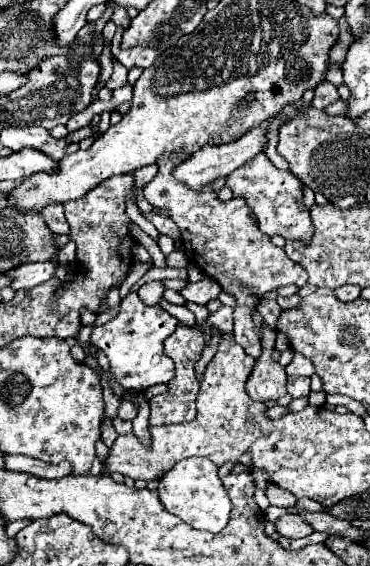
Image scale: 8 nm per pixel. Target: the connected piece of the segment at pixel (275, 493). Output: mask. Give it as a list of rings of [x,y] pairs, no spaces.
[[[269,484],[267,490],[265,490],[265,494],[267,494],[267,498],[269,498],[269,502],[271,502],[273,506],[283,506],[283,508],[287,508],[287,506],[293,506],[293,504],[295,504],[295,496],[293,496],[291,492],[275,486],[275,484]]]

